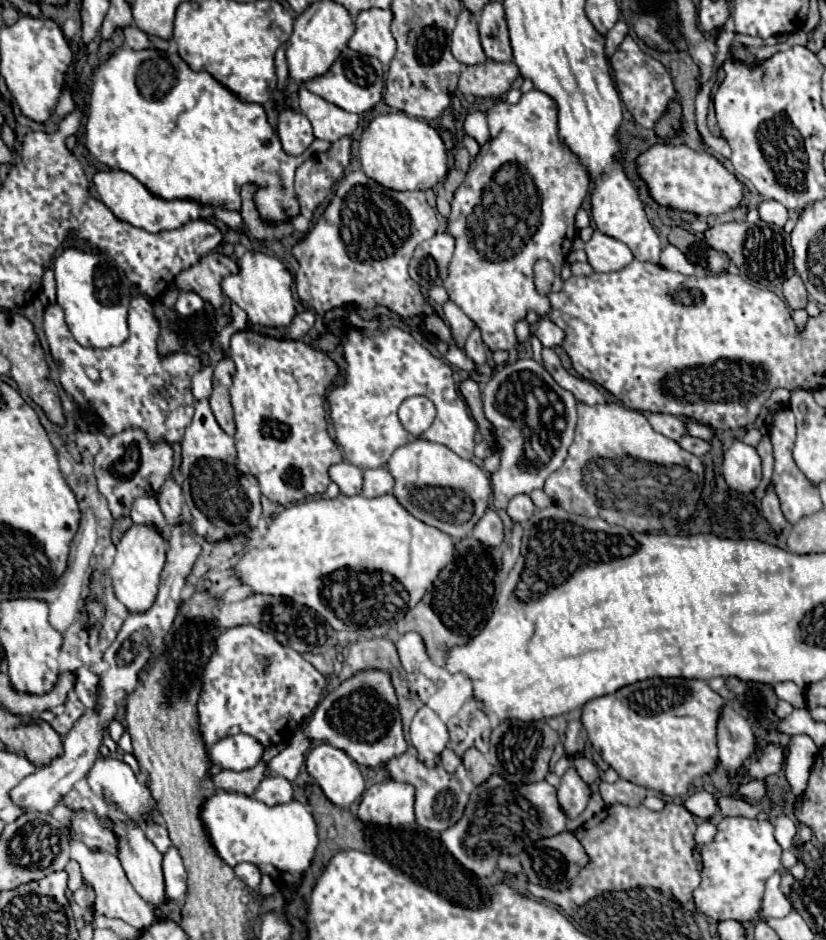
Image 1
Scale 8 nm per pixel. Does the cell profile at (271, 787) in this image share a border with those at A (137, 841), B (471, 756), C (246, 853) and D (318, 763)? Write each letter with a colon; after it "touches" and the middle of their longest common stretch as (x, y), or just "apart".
A: apart
B: apart
C: touches (271, 805)
D: apart

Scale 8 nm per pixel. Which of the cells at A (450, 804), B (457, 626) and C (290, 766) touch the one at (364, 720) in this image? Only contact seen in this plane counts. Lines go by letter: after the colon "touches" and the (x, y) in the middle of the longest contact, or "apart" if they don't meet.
A: touches (395, 756)
B: apart
C: touches (306, 736)

